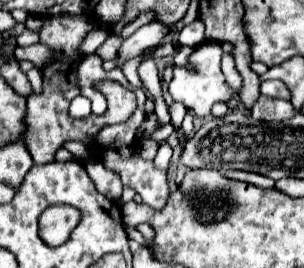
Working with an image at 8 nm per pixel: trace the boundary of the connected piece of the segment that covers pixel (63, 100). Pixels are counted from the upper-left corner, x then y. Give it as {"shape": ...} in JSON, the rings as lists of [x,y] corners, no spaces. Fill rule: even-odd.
{"shape":[[[52,16],[44,20],[44,26],[40,30],[40,42],[48,44],[54,52],[54,62],[46,68],[42,68],[42,94],[30,94],[26,100],[26,116],[24,116],[24,124],[26,124],[26,146],[28,152],[32,154],[36,164],[46,164],[54,160],[56,150],[66,142],[66,140],[81,141],[86,144],[94,144],[96,132],[102,128],[102,120],[95,114],[90,114],[86,118],[77,119],[68,116],[68,104],[70,100],[80,92],[78,84],[76,84],[76,64],[78,64],[78,56],[76,56],[76,46],[84,40],[86,32],[92,30],[94,24],[92,20],[86,20],[82,16]]]}

